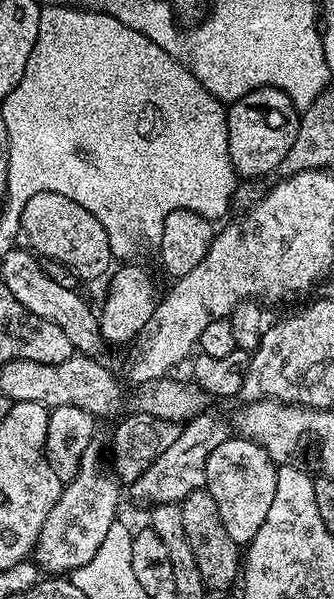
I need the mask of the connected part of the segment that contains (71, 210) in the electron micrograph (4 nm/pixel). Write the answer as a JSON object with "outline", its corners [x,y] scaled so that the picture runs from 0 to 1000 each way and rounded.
{"outline":[[[159,321],[102,324],[102,331],[78,337],[54,374],[57,379],[72,379],[72,394],[84,399],[81,412],[111,429],[132,434],[171,434],[210,444],[210,451],[222,451],[251,471],[326,459],[341,429],[320,384],[308,381],[302,371],[293,371],[281,357],[251,344],[240,344],[234,337]]]}

